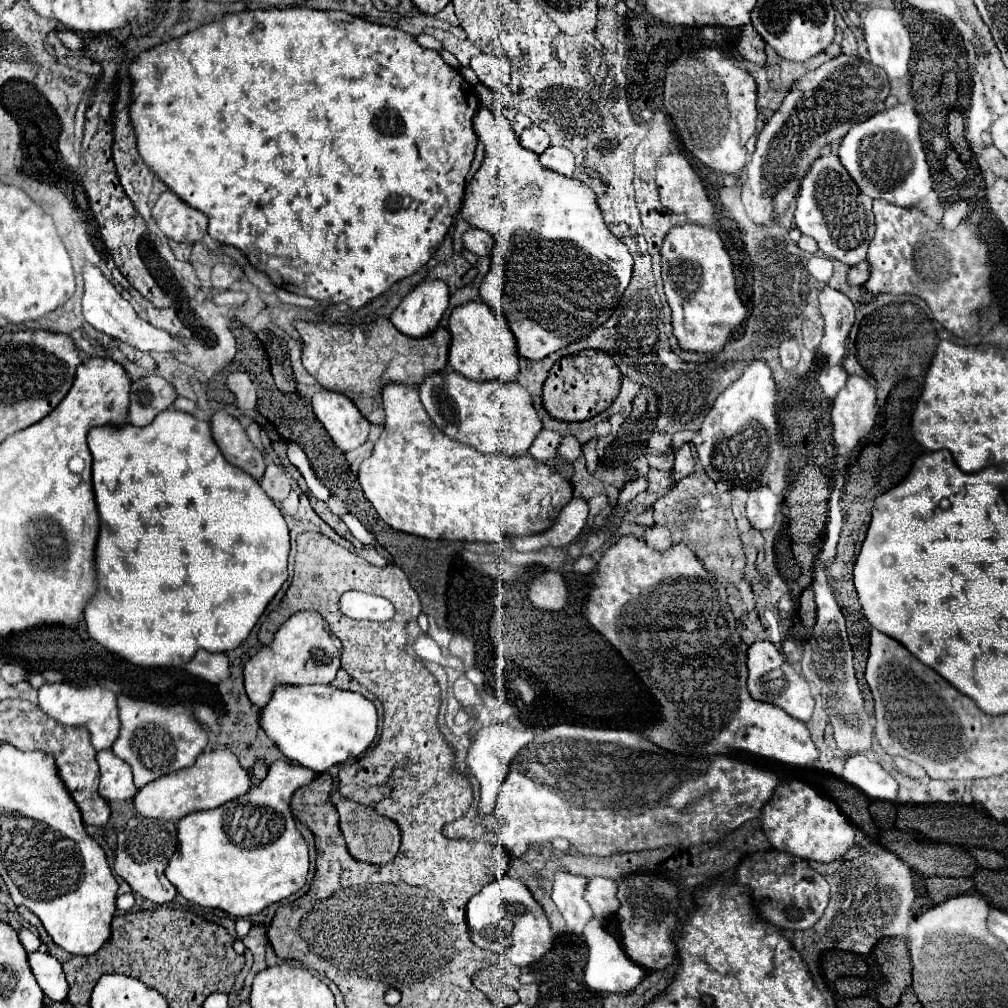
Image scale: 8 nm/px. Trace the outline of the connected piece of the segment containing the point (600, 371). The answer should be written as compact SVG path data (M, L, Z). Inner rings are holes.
M579 352L565 356L551 368L543 386L543 406L551 418L563 422L589 420L611 406L621 388L621 372L607 352Z

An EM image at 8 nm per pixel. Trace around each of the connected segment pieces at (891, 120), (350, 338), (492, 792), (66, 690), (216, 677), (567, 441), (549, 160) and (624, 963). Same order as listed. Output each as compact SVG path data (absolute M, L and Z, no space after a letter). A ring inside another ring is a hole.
M897 104L895 108L877 112L869 120L853 126L847 132L847 136L841 140L837 148L837 156L843 168L859 186L861 194L873 200L881 198L901 208L915 208L933 188L927 156L925 156L923 142L919 136L919 116L915 108L909 104ZM881 140L891 150L889 154L885 152L883 158L879 158L877 154L879 152L877 142Z
M377 318L359 326L295 320L293 326L301 336L301 362L307 372L323 388L347 396L371 424L383 424L381 386L385 382L417 386L427 374L435 374L447 366L451 334L443 326L437 326L423 338L401 334L389 318Z
M495 722L495 724L487 724L481 726L475 734L475 738L471 740L471 746L467 750L467 758L465 758L465 766L467 770L481 780L481 804L479 804L479 818L481 816L489 816L493 814L495 808L495 798L499 794L501 782L505 780L511 760L517 756L517 752L529 744L529 740L533 740L533 732L531 730L519 730L509 726L507 722Z
M43 684L39 688L39 706L51 718L69 724L69 726L85 726L91 734L91 744L95 750L111 748L119 736L119 710L117 710L117 694L101 688L75 688L69 684Z
M199 650L195 658L187 664L187 672L211 684L219 684L229 678L229 660L225 654L213 654L213 652Z
M563 436L559 446L557 446L557 456L569 464L573 464L573 460L581 454L581 444L577 442L577 438L573 436Z
M549 146L539 156L539 162L543 168L549 168L563 176L573 176L573 170L575 170L575 158L567 148L559 148L559 146Z
M591 920L583 932L583 938L587 942L587 966L585 966L585 980L589 982L591 988L601 988L601 990L611 990L615 994L627 994L631 992L639 982L645 980L647 972L635 964L625 950L621 948L619 940L605 932L597 920Z

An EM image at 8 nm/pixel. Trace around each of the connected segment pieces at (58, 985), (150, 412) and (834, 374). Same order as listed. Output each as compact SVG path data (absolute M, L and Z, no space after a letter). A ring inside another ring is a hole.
M31 952L27 958L29 958L31 972L37 978L45 996L49 996L55 1002L63 1002L67 998L69 986L59 960L51 954L41 954L41 952Z
M143 376L133 382L131 388L131 406L129 406L129 422L133 426L147 426L153 418L167 410L177 398L173 384L169 384L161 376Z
M837 364L837 366L825 366L823 370L821 370L821 374L819 374L819 384L821 384L821 390L825 392L825 396L829 396L829 398L833 398L843 386L845 386L845 382L847 382L847 372L845 372L845 368L841 366L841 364Z

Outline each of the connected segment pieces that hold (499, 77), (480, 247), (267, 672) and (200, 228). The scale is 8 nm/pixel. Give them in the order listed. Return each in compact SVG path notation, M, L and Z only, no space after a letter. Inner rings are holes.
M477 54L471 58L471 68L477 74L479 82L489 86L491 90L497 90L501 86L509 84L511 70L505 56L493 56L493 54Z
M471 228L463 234L463 246L477 256L489 256L493 248L493 236L485 230Z
M299 612L291 616L275 634L275 640L269 646L263 646L247 664L245 664L245 692L251 704L257 710L263 710L273 696L273 690L281 684L331 684L339 670L341 642L329 634L327 622L317 612Z
M163 192L151 210L161 232L175 242L197 242L207 234L207 218L183 204L173 192Z

